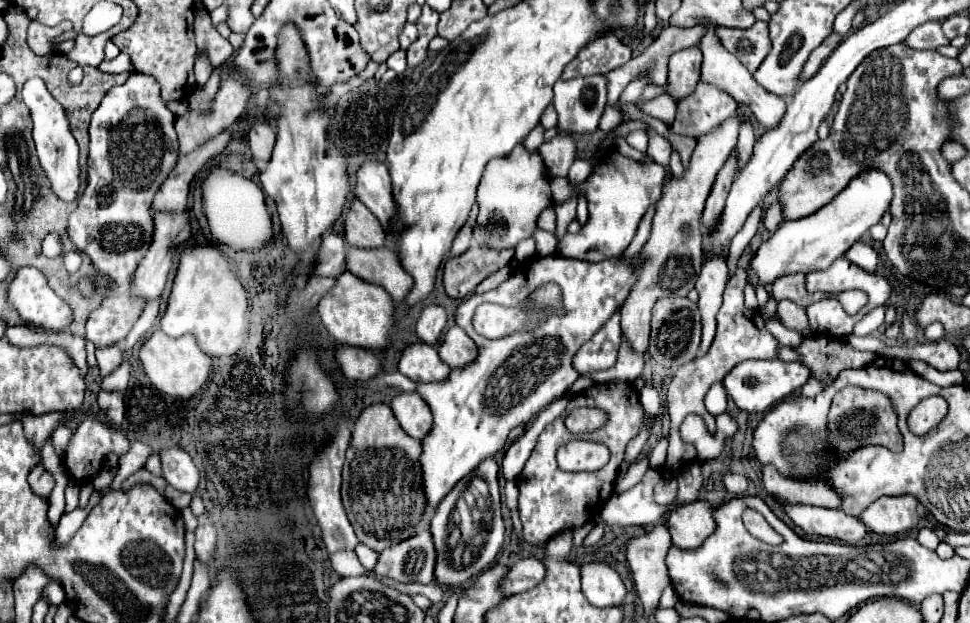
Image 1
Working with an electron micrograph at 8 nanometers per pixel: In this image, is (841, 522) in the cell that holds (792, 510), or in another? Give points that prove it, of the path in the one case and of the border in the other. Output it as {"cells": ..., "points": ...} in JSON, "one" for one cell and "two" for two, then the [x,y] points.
{"cells":"one","points":[[817,514]]}

